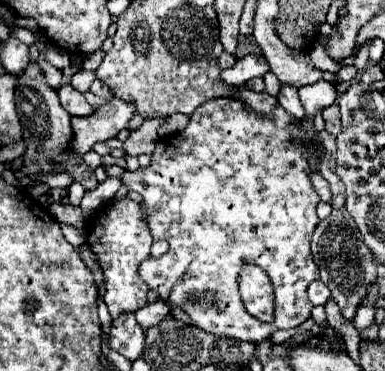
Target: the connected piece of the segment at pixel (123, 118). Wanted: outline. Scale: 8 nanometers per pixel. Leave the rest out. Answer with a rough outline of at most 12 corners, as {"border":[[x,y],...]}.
{"border":[[116,96],[92,116],[72,116],[72,152],[116,138],[134,106]]}

